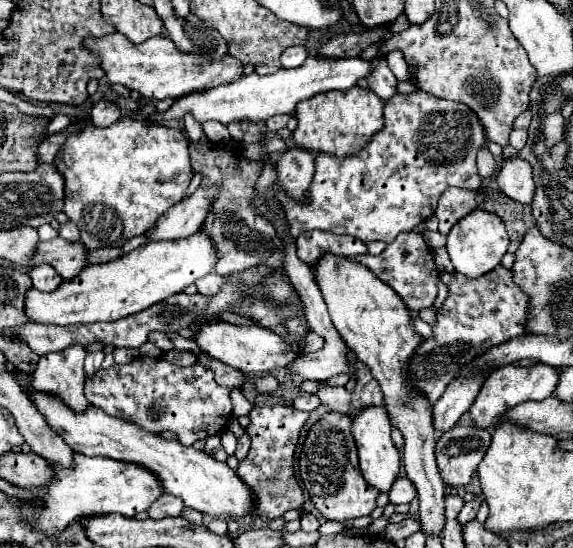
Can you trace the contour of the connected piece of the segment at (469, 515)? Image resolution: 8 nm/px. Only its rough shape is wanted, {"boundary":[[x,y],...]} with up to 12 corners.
{"boundary":[[477,494],[471,502],[465,502],[459,512],[459,522],[473,520],[483,496]]}

